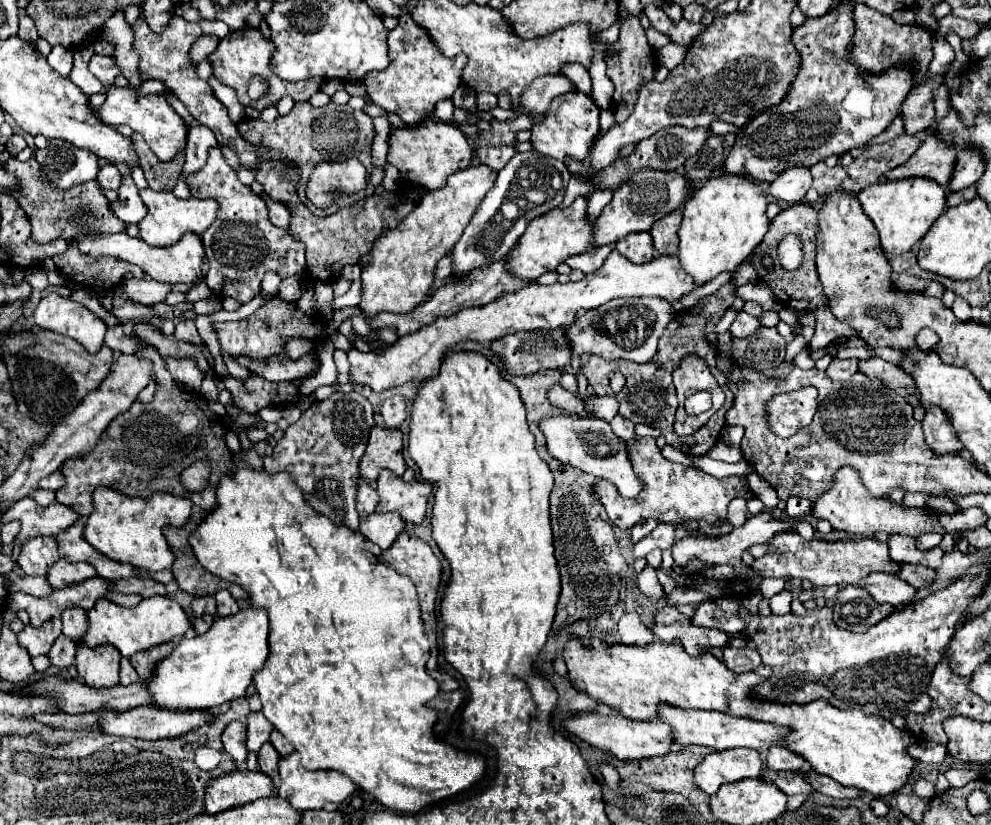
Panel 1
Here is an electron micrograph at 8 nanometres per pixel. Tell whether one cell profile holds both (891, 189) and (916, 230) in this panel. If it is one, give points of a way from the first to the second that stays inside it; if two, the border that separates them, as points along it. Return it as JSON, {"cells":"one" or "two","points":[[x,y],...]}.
{"cells":"one","points":[[882,207]]}

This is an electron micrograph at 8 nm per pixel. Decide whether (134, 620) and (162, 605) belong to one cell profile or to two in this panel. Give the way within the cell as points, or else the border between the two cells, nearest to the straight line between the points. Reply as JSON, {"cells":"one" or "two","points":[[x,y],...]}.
{"cells":"one","points":[[134,621]]}

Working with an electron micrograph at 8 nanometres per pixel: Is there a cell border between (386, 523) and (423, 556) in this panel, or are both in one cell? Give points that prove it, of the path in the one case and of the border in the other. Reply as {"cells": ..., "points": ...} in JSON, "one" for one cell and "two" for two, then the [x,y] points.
{"cells":"two","points":[[383,551],[388,550],[403,531],[407,531]]}

